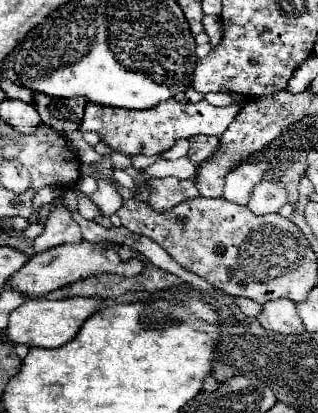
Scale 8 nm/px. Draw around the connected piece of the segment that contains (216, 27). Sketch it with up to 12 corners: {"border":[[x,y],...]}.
{"border":[[204,16],[204,32],[214,50],[222,38],[218,16]]}

